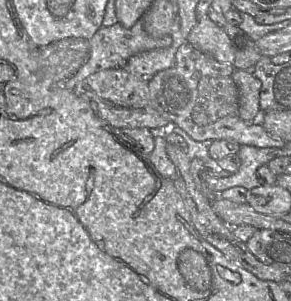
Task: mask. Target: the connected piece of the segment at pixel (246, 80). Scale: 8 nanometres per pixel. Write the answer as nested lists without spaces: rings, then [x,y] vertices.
[[[245,69],[227,70],[237,98],[237,116],[244,122],[256,122],[261,112],[258,106],[260,81]]]

